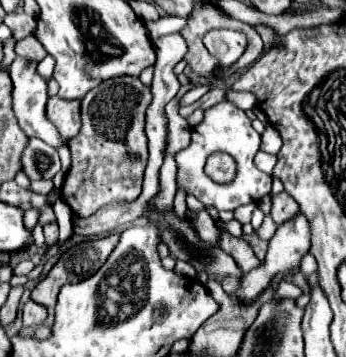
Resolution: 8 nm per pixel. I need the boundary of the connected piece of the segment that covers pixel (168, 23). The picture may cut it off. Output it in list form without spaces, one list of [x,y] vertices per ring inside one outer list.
[[[163,16],[155,22],[147,22],[147,30],[149,30],[149,38],[151,42],[155,42],[159,36],[165,36],[165,34],[171,34],[171,32],[179,32],[187,22],[187,16],[185,18],[177,18],[177,16]]]

